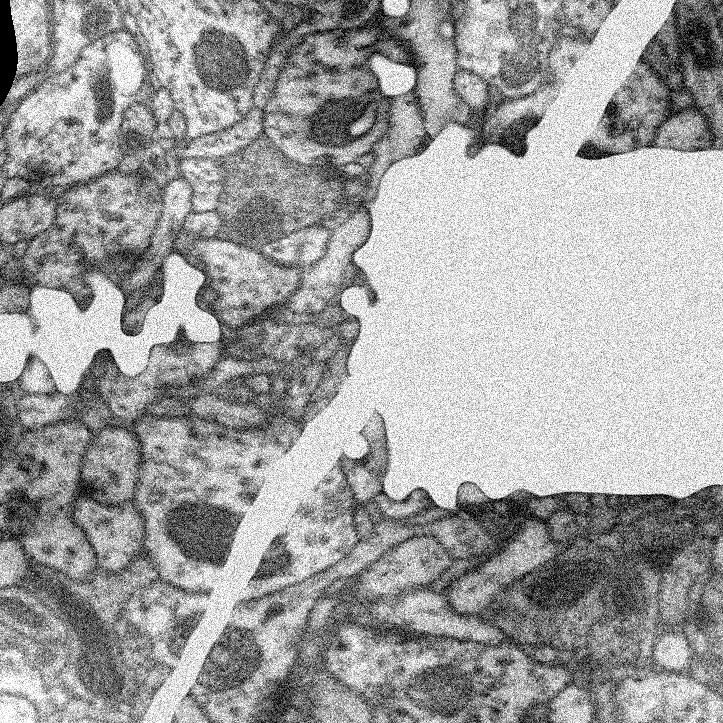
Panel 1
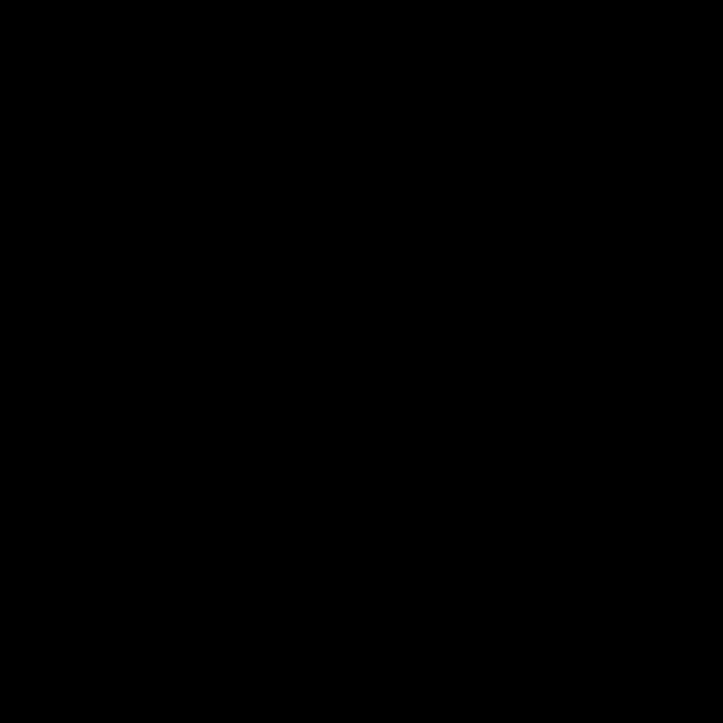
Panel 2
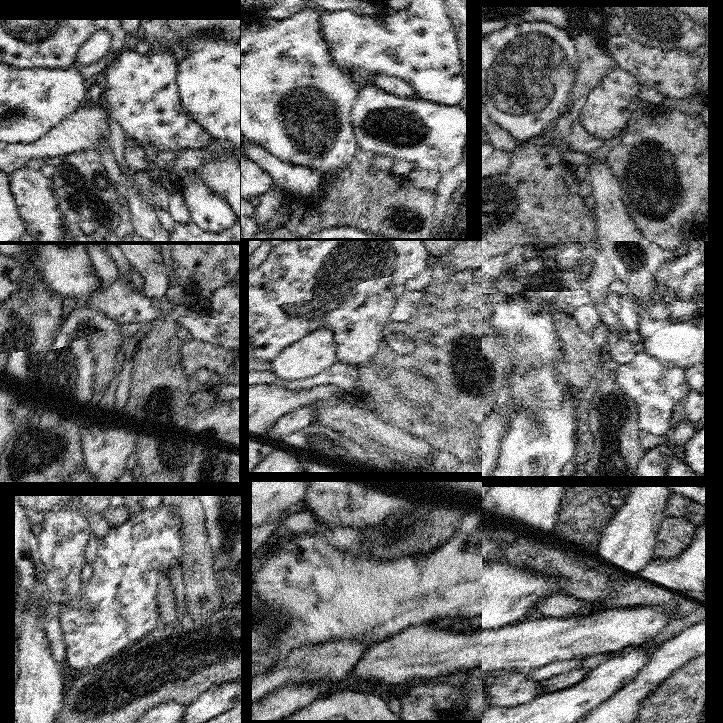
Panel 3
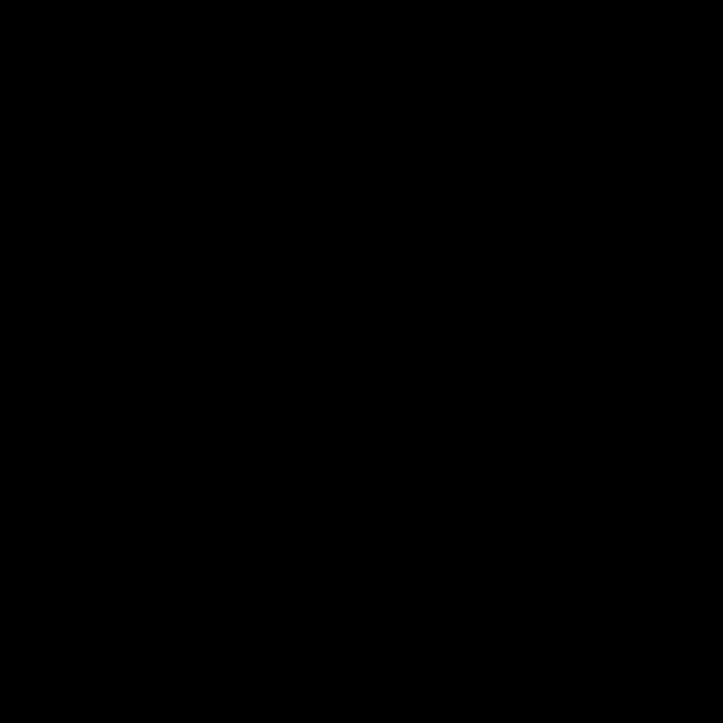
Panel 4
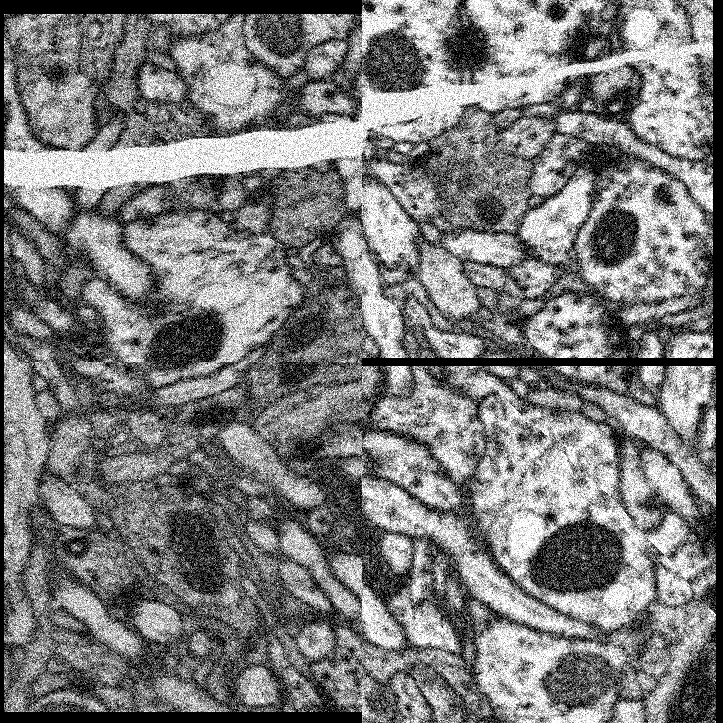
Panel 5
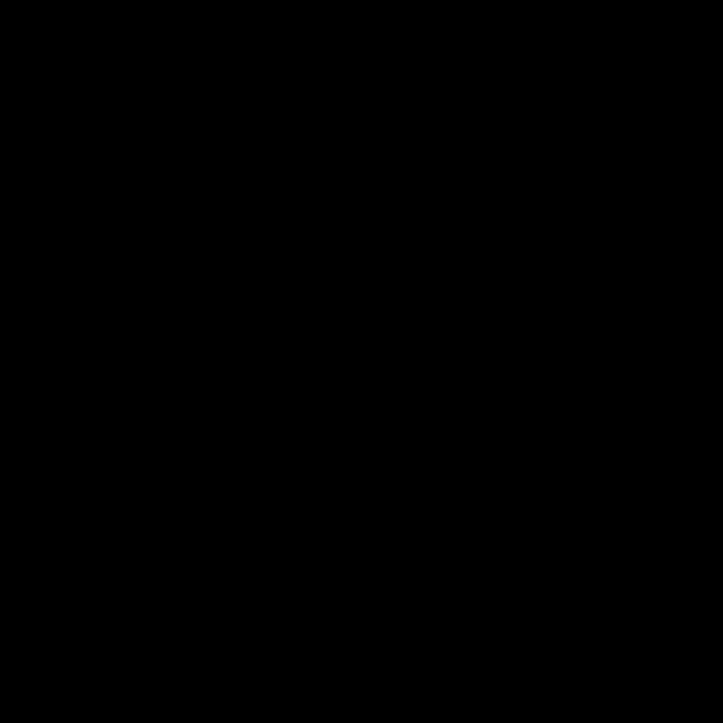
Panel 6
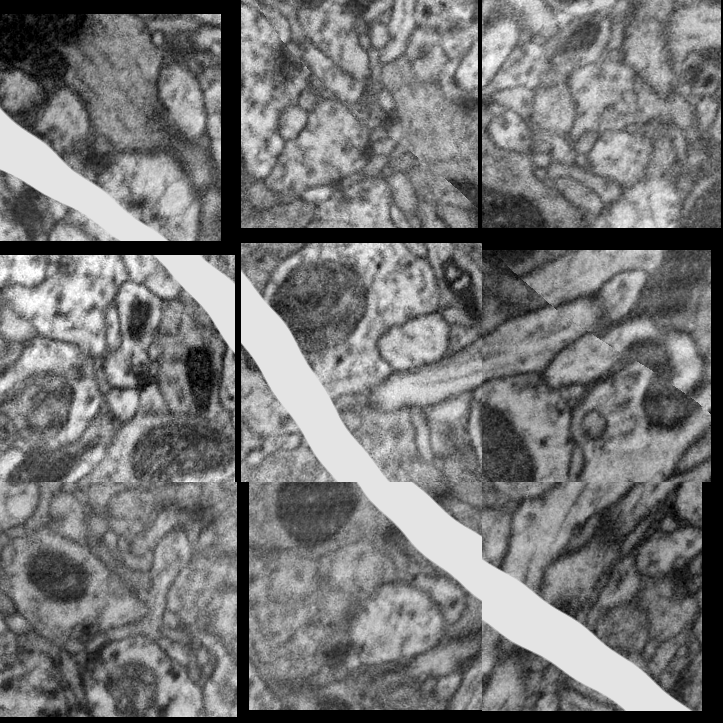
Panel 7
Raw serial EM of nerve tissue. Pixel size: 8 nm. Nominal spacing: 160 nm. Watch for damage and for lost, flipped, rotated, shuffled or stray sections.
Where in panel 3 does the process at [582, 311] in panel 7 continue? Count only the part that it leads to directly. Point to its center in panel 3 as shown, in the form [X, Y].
[265, 498]

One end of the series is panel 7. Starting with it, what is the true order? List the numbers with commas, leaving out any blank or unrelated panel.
7, 3, 5, 1

